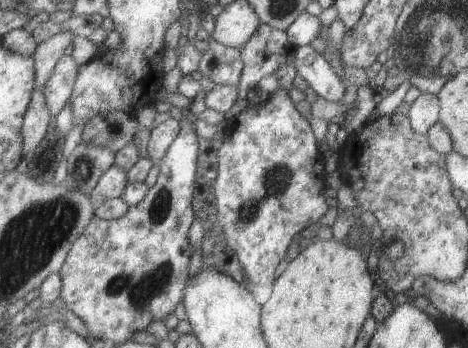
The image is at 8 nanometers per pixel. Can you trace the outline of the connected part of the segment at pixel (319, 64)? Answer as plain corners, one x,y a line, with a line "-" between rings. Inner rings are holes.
310,45
296,47
294,50
294,67
319,99
338,102
345,92
345,86
331,71
331,66

